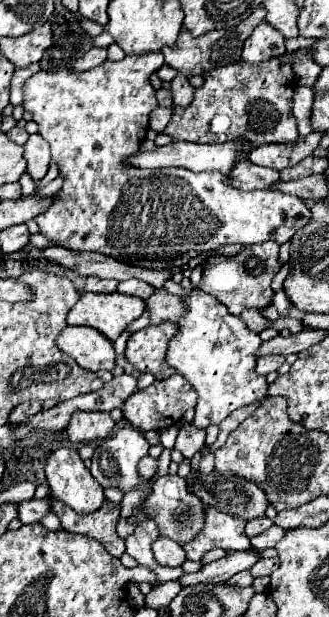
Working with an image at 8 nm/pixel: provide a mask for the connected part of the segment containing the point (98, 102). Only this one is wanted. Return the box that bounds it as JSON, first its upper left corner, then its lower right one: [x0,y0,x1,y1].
[24,53,310,269]

